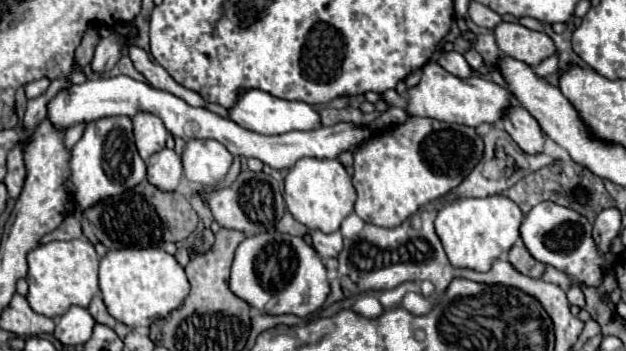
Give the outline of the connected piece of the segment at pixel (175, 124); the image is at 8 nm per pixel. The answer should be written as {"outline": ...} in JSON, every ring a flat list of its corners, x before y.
{"outline":[[126,75,118,77,96,77,88,79,82,85,72,85,70,89,60,91,50,103,48,103,48,119,58,129,74,127,76,123,96,121,102,117,114,117,114,115,126,115,134,117,140,111,148,111,156,117,160,117,166,125,166,129,182,137,184,141,190,139,214,139,220,141,232,155,240,157,256,157,262,163,270,165,272,169,290,169,298,159,302,157,316,157,316,159,336,159,342,151,354,151,356,147,364,145,370,139,370,129,362,129,354,123,336,123,332,127,320,127,310,131,290,131,284,135,258,135,250,133,248,129,242,129,240,125,232,123,232,119,224,119,208,109,202,107,190,107,184,99,154,89,152,85,144,81,136,81]]}

